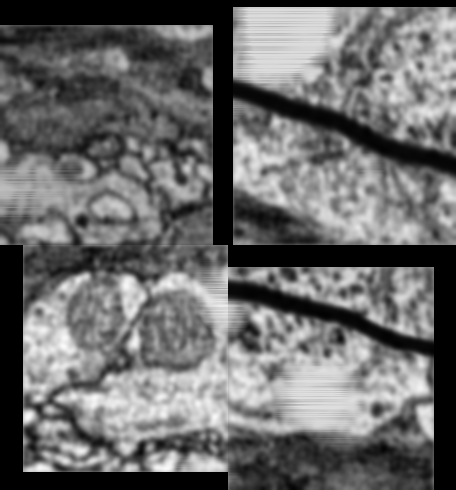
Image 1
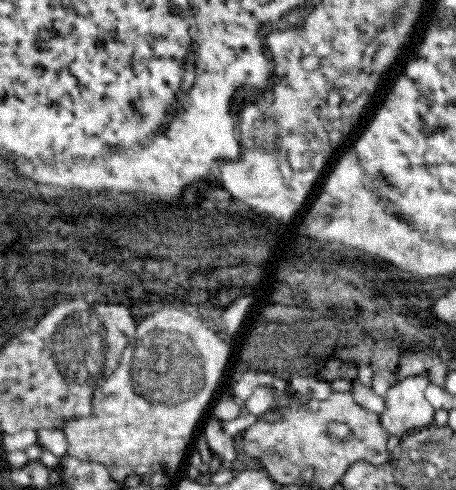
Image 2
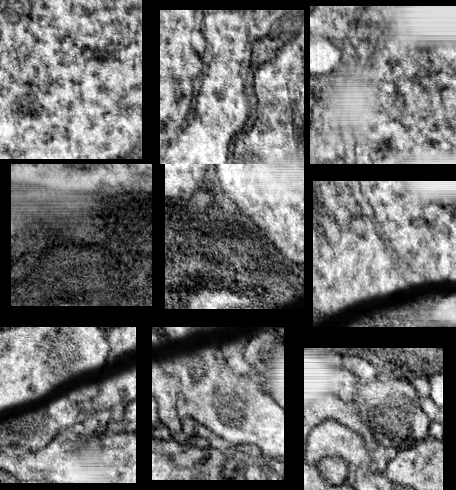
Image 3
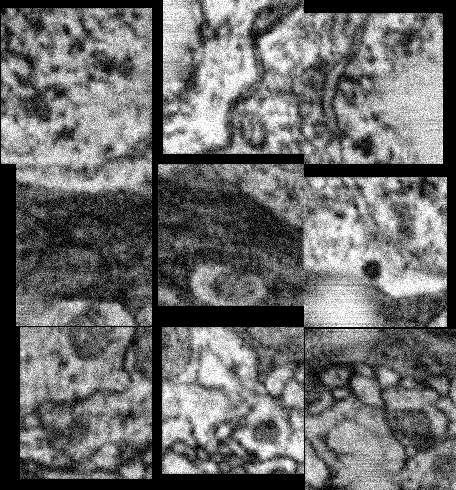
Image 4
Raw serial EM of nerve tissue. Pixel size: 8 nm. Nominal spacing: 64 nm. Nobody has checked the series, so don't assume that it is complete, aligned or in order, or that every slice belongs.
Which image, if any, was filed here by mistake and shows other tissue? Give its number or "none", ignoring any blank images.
none

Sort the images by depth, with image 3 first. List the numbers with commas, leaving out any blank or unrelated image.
3, 4, 1, 2

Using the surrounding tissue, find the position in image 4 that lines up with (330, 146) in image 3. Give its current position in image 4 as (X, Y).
(308, 140)

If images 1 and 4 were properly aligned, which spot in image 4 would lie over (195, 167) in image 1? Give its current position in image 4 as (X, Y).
(437, 399)

